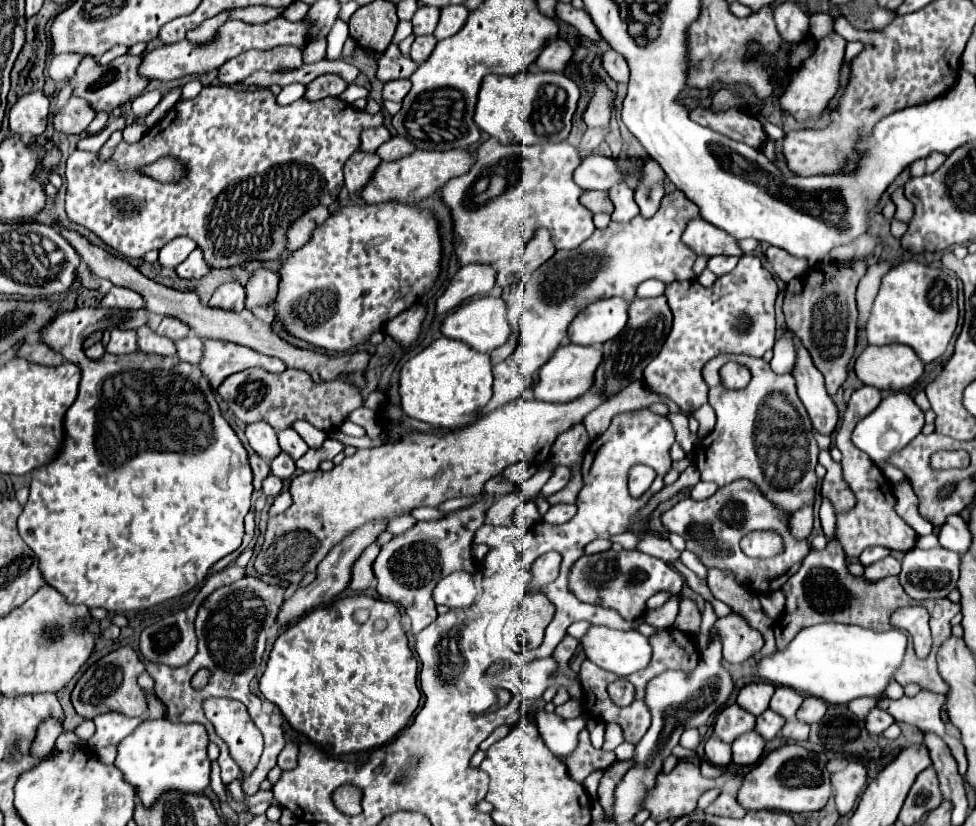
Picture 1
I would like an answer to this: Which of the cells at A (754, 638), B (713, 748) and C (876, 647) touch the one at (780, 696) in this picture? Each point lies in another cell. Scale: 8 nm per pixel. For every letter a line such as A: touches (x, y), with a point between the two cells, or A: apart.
A: apart
B: apart
C: touches (792, 688)

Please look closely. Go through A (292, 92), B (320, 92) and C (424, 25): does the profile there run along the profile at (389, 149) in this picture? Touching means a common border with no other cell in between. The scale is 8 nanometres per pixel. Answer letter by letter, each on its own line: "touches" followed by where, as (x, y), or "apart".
A: apart
B: apart
C: apart

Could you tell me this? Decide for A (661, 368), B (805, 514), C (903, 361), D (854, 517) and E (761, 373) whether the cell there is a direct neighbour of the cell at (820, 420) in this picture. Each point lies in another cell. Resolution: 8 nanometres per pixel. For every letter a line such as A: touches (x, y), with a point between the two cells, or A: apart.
A: touches (796, 354)
B: apart
C: apart
D: touches (838, 426)
E: touches (802, 401)

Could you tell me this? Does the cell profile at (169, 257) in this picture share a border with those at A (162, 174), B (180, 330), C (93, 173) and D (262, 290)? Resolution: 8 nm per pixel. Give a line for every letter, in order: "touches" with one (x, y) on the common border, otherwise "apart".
A: apart
B: apart
C: touches (181, 235)
D: apart

